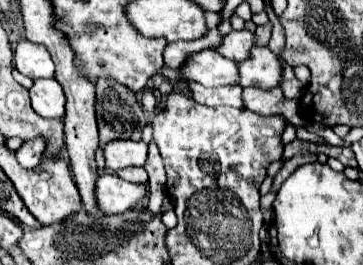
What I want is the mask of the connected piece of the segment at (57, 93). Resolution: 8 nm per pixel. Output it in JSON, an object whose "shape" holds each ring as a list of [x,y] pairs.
{"shape":[[[37,79],[31,93],[31,105],[41,117],[63,117],[65,115],[65,97],[61,85],[55,79]]]}

